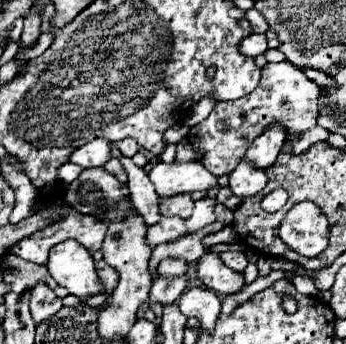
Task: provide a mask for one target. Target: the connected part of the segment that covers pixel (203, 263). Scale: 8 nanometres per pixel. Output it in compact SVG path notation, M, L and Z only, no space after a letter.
M206 252L196 262L196 274L198 274L198 280L206 288L210 288L222 296L238 292L244 284L244 276L240 272L230 270L226 264L222 264L218 252Z

